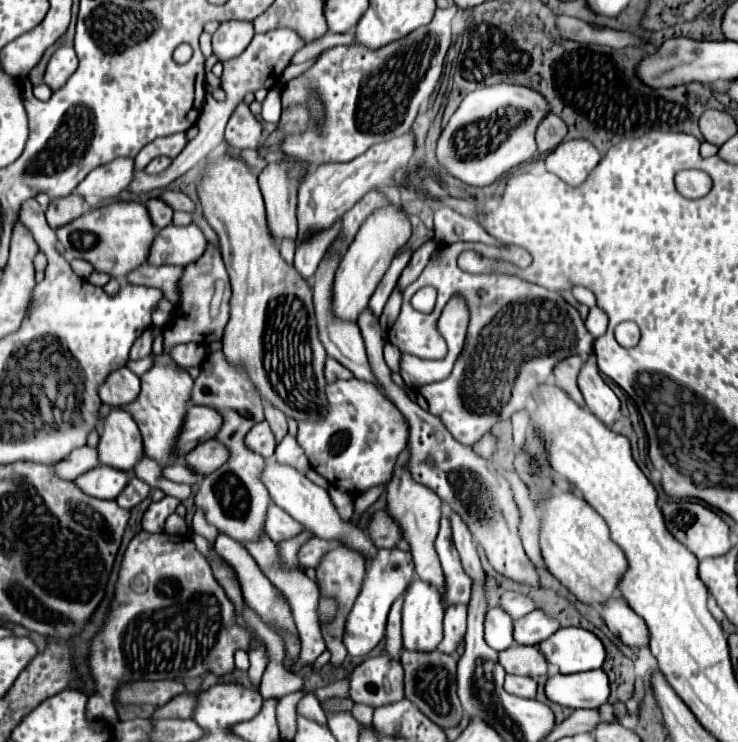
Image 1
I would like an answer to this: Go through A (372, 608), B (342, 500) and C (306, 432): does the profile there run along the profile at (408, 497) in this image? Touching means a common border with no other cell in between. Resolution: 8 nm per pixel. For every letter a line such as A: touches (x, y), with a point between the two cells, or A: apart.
A: touches (413, 564)
B: apart
C: touches (395, 463)

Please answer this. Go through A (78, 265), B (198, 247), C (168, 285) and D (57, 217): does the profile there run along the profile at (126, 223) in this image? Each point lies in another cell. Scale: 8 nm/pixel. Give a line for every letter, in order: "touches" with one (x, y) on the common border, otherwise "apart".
A: touches (84, 260)
B: touches (151, 246)
C: touches (132, 270)
D: touches (73, 218)

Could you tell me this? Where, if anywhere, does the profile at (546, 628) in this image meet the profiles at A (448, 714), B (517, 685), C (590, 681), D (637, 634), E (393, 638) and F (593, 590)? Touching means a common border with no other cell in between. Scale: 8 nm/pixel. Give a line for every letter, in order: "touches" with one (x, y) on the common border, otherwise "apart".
A: apart
B: apart
C: apart
D: apart
E: apart
F: apart

